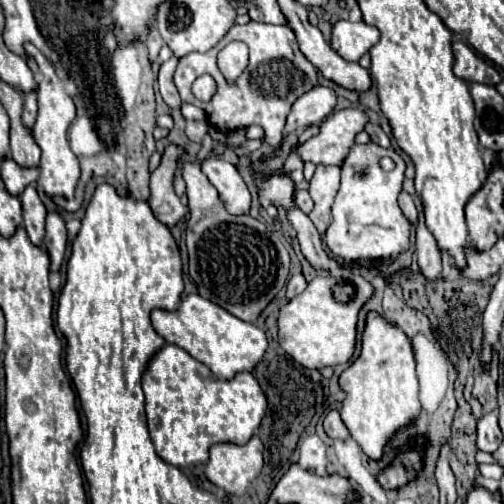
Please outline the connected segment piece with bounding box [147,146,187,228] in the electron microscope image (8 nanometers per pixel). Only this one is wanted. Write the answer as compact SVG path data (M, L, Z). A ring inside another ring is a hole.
M169 146L163 154L161 166L151 174L151 184L149 184L151 196L149 196L147 204L149 204L151 212L157 216L157 220L169 228L179 224L183 220L183 216L187 214L187 206L183 206L179 202L179 198L173 190L173 174L175 174L179 154L181 154L181 150L177 146Z

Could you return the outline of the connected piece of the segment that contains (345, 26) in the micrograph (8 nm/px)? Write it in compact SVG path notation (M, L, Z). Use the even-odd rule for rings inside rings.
M355 6L350 10L348 20L339 20L333 26L331 46L349 62L359 62L359 58L369 52L369 48L375 46L379 40L379 30L360 21L363 21L362 13L360 8Z

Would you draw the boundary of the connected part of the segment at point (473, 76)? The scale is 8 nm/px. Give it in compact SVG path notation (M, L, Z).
M455 42L453 52L455 52L453 72L457 78L465 82L479 82L489 86L497 86L501 82L499 72L491 64L487 64L471 46L463 42Z

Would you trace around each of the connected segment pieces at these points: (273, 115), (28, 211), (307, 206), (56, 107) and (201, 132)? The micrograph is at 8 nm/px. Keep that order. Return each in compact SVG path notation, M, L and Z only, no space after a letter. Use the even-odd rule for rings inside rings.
M249 22L245 26L239 26L239 24L231 26L225 38L215 48L207 50L205 54L193 52L183 56L175 72L175 84L181 94L181 100L199 106L207 114L207 120L213 128L221 132L231 132L231 130L247 128L255 124L265 130L263 140L269 146L277 146L281 142L281 132L285 128L285 120L287 120L289 108L293 106L293 100L297 100L299 96L303 96L307 90L311 90L317 84L317 68L301 54L297 46L297 38L289 26ZM233 40L241 40L249 46L249 64L239 76L239 80L229 84L219 72L215 60L217 60L217 52L223 45ZM201 74L211 74L217 82L217 94L213 96L211 102L199 102L191 94L191 84Z
M27 186L25 192L21 194L21 206L23 206L23 226L25 232L29 236L29 240L35 246L43 244L45 238L45 218L47 218L47 210L43 206L43 202L39 200L39 194L33 186Z
M297 190L295 202L297 202L297 206L299 206L305 214L309 214L309 212L313 210L313 200L311 200L311 196L309 196L307 190Z
M25 44L25 50L35 58L35 62L39 64L39 72L43 74L41 82L39 82L39 90L37 90L37 102L39 102L39 114L37 114L37 122L33 126L33 138L37 140L37 146L41 148L41 166L39 166L39 186L43 188L43 192L47 196L61 196L71 200L75 186L79 182L79 160L77 156L71 152L69 142L67 142L67 128L71 124L71 120L75 118L75 104L73 100L65 94L63 90L63 82L57 74L57 68L33 46L33 44Z
M205 120L187 122L187 126L185 126L185 134L191 142L201 142L201 138L207 134L207 130L209 130L209 124Z

